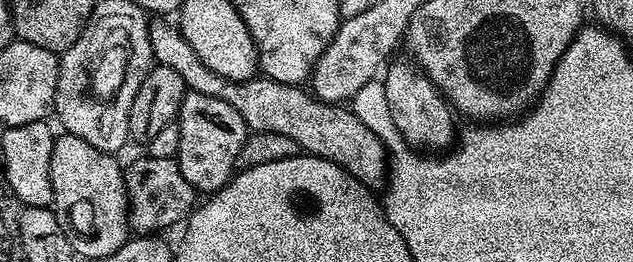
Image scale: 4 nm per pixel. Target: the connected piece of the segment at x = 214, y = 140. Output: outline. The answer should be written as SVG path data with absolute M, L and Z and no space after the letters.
M188 92L183 96L183 102L178 115L181 143L177 158L181 167L181 175L189 179L189 183L200 194L210 195L227 184L236 172L237 151L249 136L249 130L241 115L229 107L221 99L213 99L213 95L201 95Z

